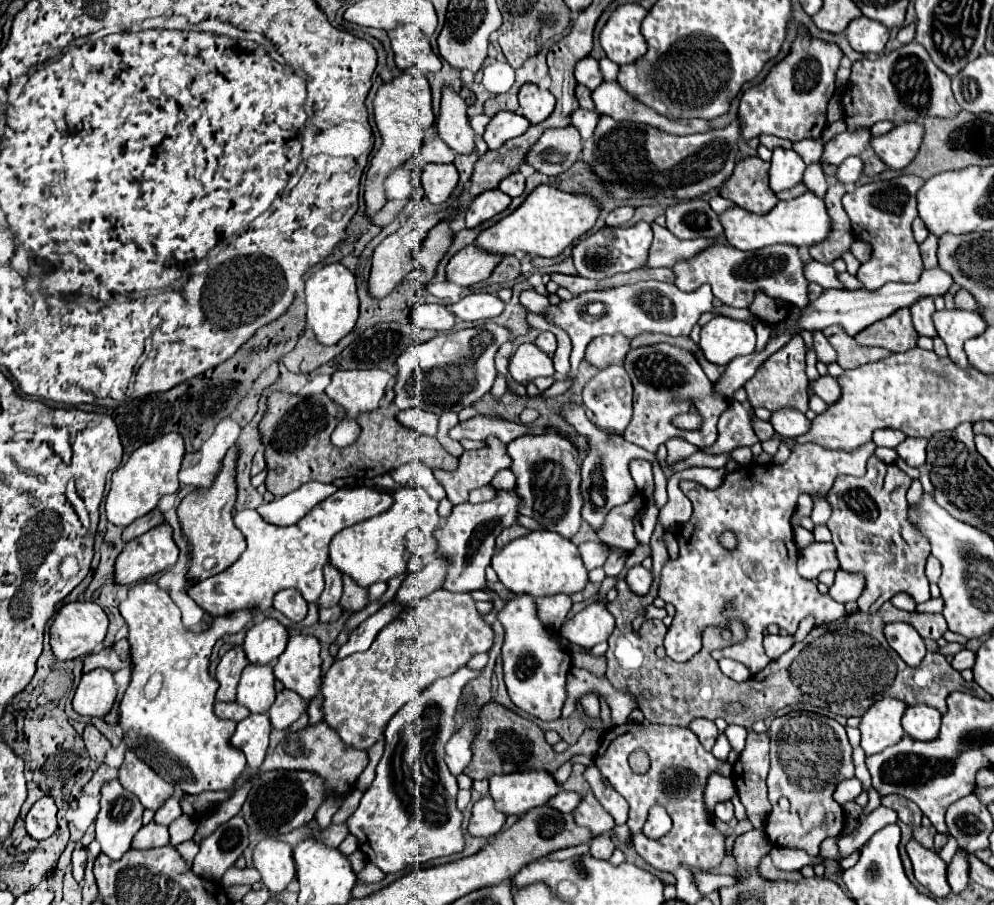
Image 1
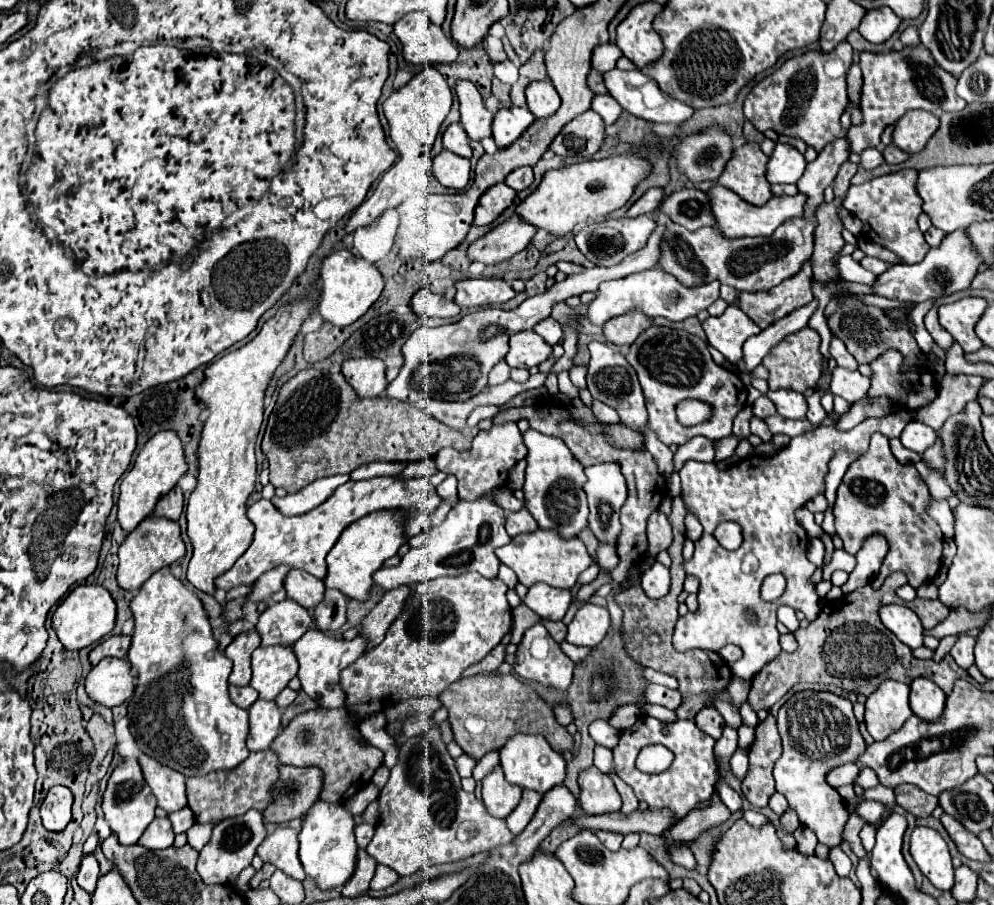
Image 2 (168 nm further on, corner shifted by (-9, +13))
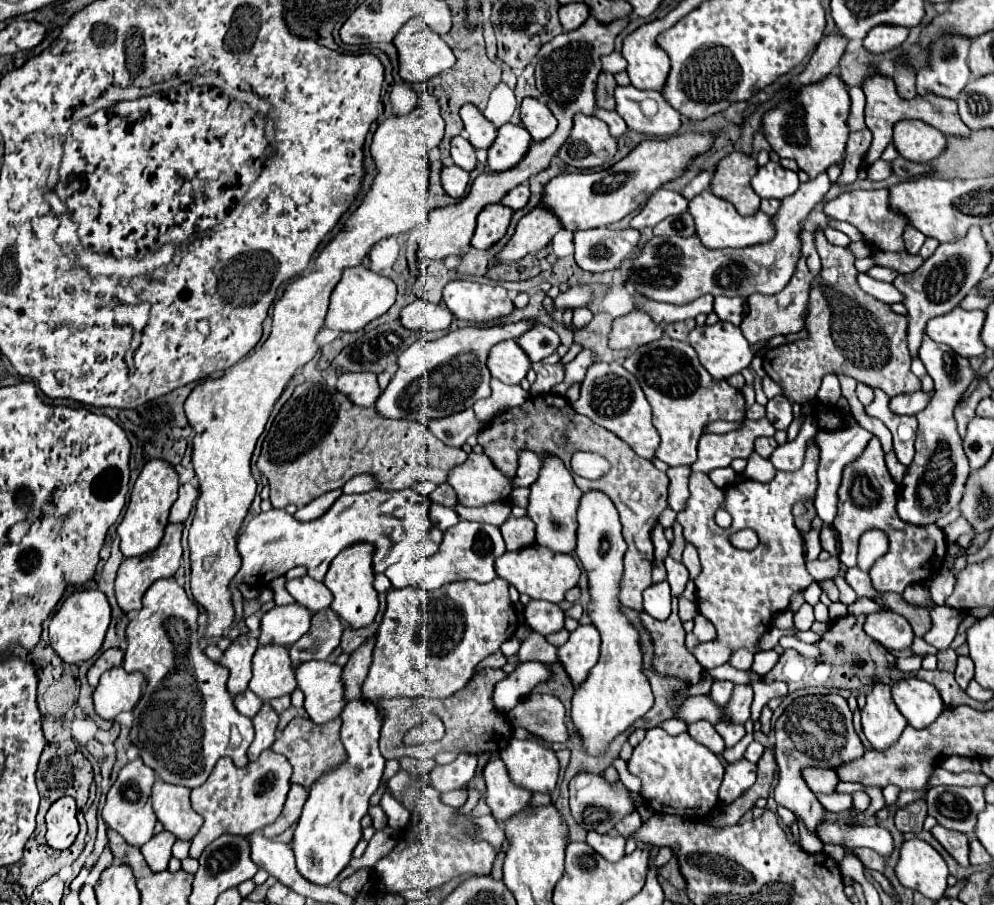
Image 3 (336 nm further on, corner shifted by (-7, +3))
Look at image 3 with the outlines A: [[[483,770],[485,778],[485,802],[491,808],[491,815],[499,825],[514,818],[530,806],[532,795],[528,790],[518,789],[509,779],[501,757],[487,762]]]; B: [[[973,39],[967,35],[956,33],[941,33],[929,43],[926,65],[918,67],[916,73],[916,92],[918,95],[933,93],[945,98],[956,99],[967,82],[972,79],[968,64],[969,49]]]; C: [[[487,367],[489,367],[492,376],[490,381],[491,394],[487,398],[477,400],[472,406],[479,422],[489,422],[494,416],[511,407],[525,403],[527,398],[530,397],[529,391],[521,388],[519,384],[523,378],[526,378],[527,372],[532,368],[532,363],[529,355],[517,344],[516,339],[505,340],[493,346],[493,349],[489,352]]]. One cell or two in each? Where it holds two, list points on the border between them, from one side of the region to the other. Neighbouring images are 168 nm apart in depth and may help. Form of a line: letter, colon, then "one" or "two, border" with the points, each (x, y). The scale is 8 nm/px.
A: one
B: one
C: two, border (492, 377), (496, 377), (508, 384), (518, 385)

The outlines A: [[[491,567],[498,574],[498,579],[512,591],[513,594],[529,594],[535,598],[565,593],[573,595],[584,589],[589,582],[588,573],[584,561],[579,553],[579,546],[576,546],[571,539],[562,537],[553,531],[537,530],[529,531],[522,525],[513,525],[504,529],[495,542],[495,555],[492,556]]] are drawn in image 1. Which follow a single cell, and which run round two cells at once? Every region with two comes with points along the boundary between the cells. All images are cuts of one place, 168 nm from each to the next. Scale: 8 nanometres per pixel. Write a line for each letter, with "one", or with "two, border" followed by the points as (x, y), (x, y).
A: two, border (531, 532), (515, 538), (503, 547), (495, 550)

